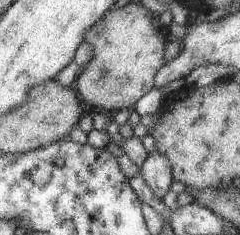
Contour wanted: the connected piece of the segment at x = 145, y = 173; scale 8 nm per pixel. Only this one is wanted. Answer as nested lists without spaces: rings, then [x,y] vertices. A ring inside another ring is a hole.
[[[153,151],[140,168],[143,180],[154,192],[156,199],[163,201],[165,193],[169,191],[171,184],[174,182],[167,157],[163,153],[159,153],[159,151]]]

